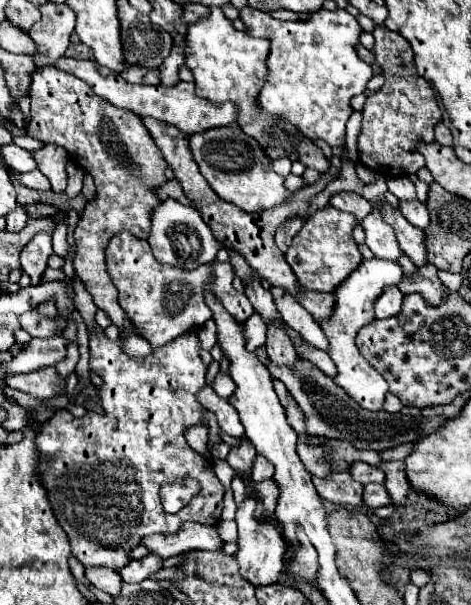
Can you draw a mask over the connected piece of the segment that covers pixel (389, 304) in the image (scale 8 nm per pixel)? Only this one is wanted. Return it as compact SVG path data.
M384 286L382 294L374 302L376 318L390 318L400 312L402 306L402 292L396 286Z

